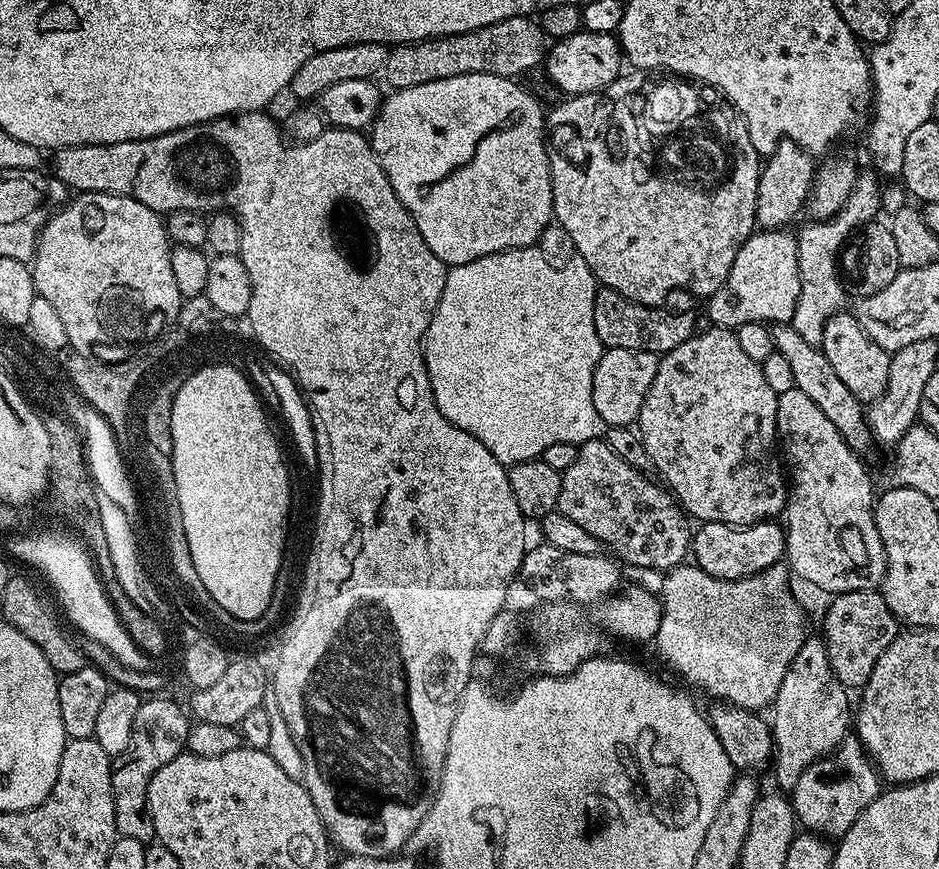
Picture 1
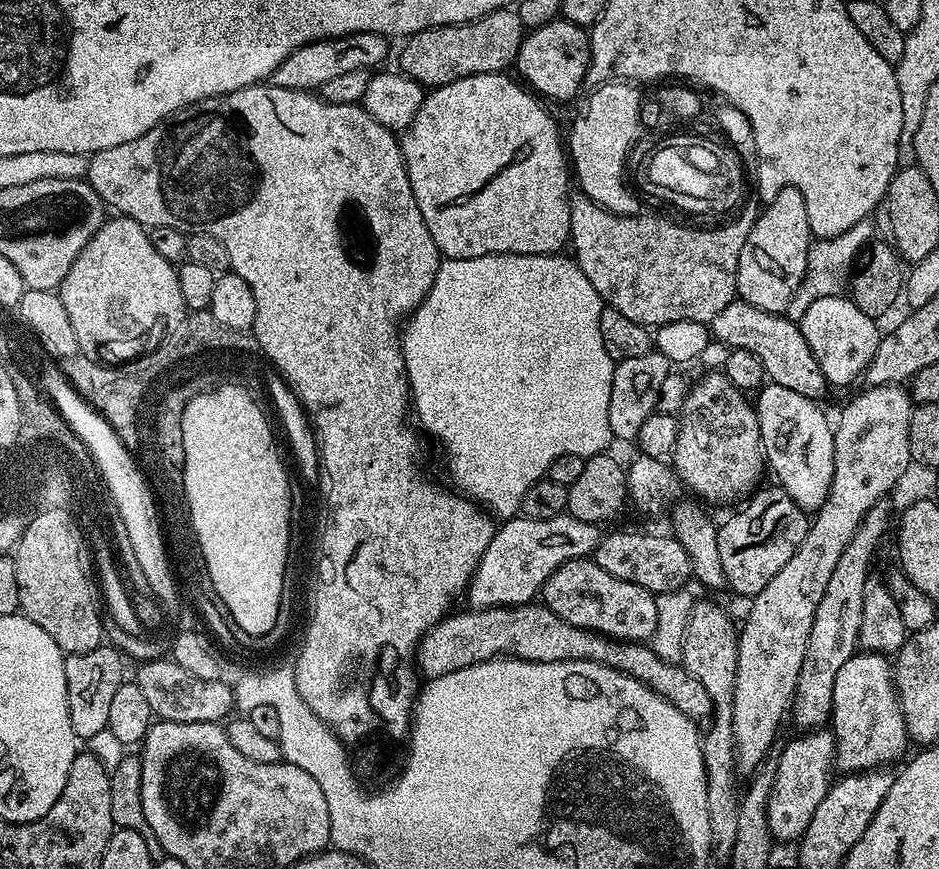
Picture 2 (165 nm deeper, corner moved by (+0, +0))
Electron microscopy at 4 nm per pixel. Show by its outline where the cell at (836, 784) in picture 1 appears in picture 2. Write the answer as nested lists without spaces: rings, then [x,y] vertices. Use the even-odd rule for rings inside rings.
[[[860,650],[850,662],[842,665],[838,678],[834,678],[830,724],[836,738],[835,767],[841,773],[892,766],[907,750],[910,745],[908,727],[900,709],[900,697],[896,694],[894,664],[887,655]]]

